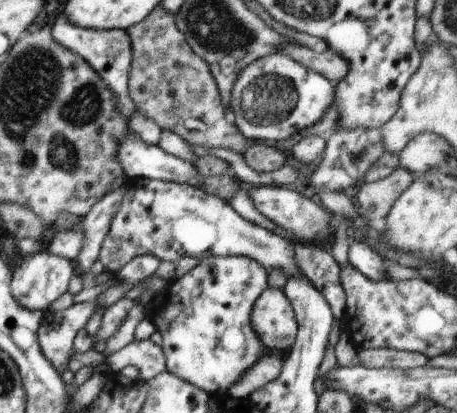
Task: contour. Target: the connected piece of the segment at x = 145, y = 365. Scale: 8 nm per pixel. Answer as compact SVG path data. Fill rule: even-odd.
M151 339L132 340L125 348L118 350L113 358L114 369L123 370L126 366L137 366L139 378L148 381L155 376L161 376L167 371L165 354L162 347Z

